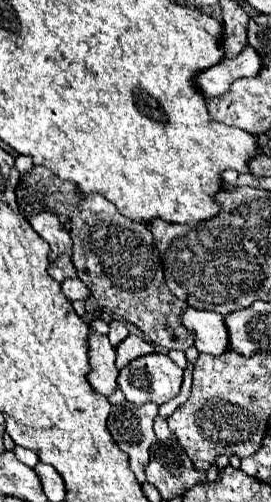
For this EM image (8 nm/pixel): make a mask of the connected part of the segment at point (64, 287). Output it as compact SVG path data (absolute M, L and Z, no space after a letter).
M67 279L61 283L61 291L65 293L67 299L77 301L77 299L87 299L89 297L89 289L85 287L85 283L81 279Z

